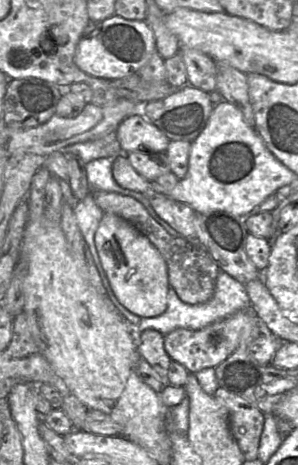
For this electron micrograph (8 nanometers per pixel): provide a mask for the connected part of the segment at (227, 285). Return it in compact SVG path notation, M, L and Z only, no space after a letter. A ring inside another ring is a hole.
M220 271L217 277L214 295L209 301L196 305L186 304L181 301L175 290L170 287L166 311L157 317L142 318L136 330L138 333L141 333L145 330L152 329L160 332L162 335L166 335L178 328L198 330L227 318L240 310L247 309L250 306L251 302L245 285L238 282L226 272Z

